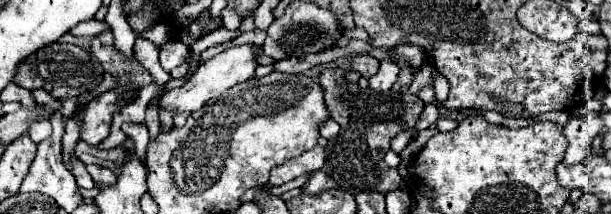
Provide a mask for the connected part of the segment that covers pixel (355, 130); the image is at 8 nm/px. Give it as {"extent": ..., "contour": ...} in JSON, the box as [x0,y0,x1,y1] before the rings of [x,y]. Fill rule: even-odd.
{"extent":[302,69,424,195],"contour":[[[324,69],[320,75],[320,87],[324,91],[328,115],[340,123],[340,133],[328,141],[324,167],[310,175],[302,191],[316,195],[318,191],[326,189],[344,189],[356,195],[360,191],[388,193],[398,189],[402,177],[398,175],[398,169],[392,169],[384,163],[384,155],[390,151],[390,139],[396,133],[414,127],[424,109],[422,99],[400,91],[388,91],[386,99],[370,97],[358,85],[348,85],[344,71],[340,69]]]}

